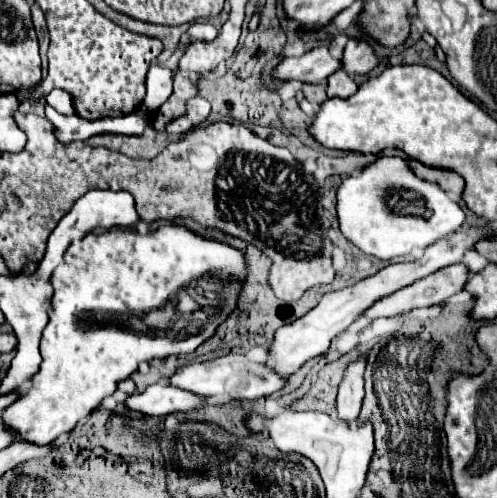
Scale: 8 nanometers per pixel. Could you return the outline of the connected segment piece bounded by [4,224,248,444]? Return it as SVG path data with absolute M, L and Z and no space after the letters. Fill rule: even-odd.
M166 224L146 234L140 234L136 228L128 226L112 226L106 232L88 234L80 242L72 242L64 264L60 264L50 276L54 288L50 298L50 320L40 340L40 354L44 362L40 372L32 378L34 386L4 410L4 424L8 428L16 428L28 442L50 444L60 434L72 430L82 418L90 416L106 396L112 396L116 392L116 384L130 378L138 370L140 362L150 362L172 354L192 354L200 344L214 336L222 320L236 308L246 274L248 266L242 250L224 242L206 240L200 234L176 224ZM180 288L190 288L190 296L200 298L200 312L206 312L206 324L174 324L170 330L148 328L146 332L140 332L142 318L148 312L156 312L156 308L166 308Z

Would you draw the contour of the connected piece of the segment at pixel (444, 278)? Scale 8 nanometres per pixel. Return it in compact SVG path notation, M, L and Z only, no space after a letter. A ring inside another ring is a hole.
M452 264L440 268L434 274L414 282L412 286L406 286L400 292L394 292L392 296L378 300L364 314L370 318L388 318L414 308L444 304L452 294L460 292L466 286L468 274L470 272L466 264Z

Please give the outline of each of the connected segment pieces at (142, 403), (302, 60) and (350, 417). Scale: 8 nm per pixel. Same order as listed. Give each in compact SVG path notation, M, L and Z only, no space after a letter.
M152 384L142 394L128 396L124 400L124 404L130 410L138 410L148 416L164 416L164 414L172 414L172 412L192 412L192 410L204 408L206 398L180 390L180 388Z
M318 46L302 56L284 58L274 76L280 80L302 80L302 82L322 82L328 74L334 74L342 68L342 60L332 58L328 46Z
M366 356L356 358L348 364L344 372L344 380L340 384L338 392L338 416L344 422L356 422L364 398L364 368L366 368Z

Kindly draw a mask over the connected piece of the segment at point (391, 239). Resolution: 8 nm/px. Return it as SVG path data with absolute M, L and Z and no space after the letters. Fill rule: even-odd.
M380 158L374 164L366 166L362 174L346 178L338 188L338 220L342 234L356 244L364 254L376 256L380 260L392 260L392 258L406 258L414 250L422 250L436 240L456 232L464 220L464 210L452 202L452 198L446 196L446 192L436 182L426 182L418 178L408 162L402 158ZM392 192L418 192L424 198L426 204L426 216L412 216L412 214L396 214L388 208L388 198Z

